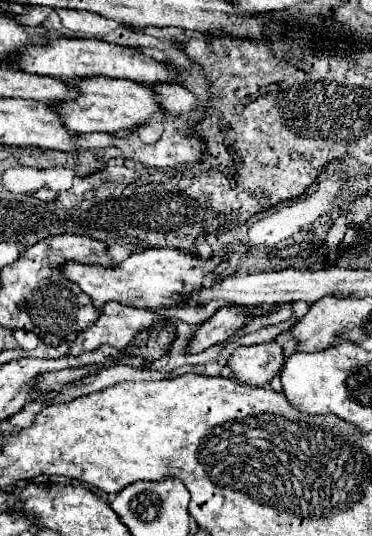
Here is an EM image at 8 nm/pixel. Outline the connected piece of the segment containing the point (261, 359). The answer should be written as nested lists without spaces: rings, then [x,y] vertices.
[[[277,342],[237,348],[229,358],[229,366],[233,368],[231,376],[245,384],[267,386],[281,372],[283,358],[283,348]]]

